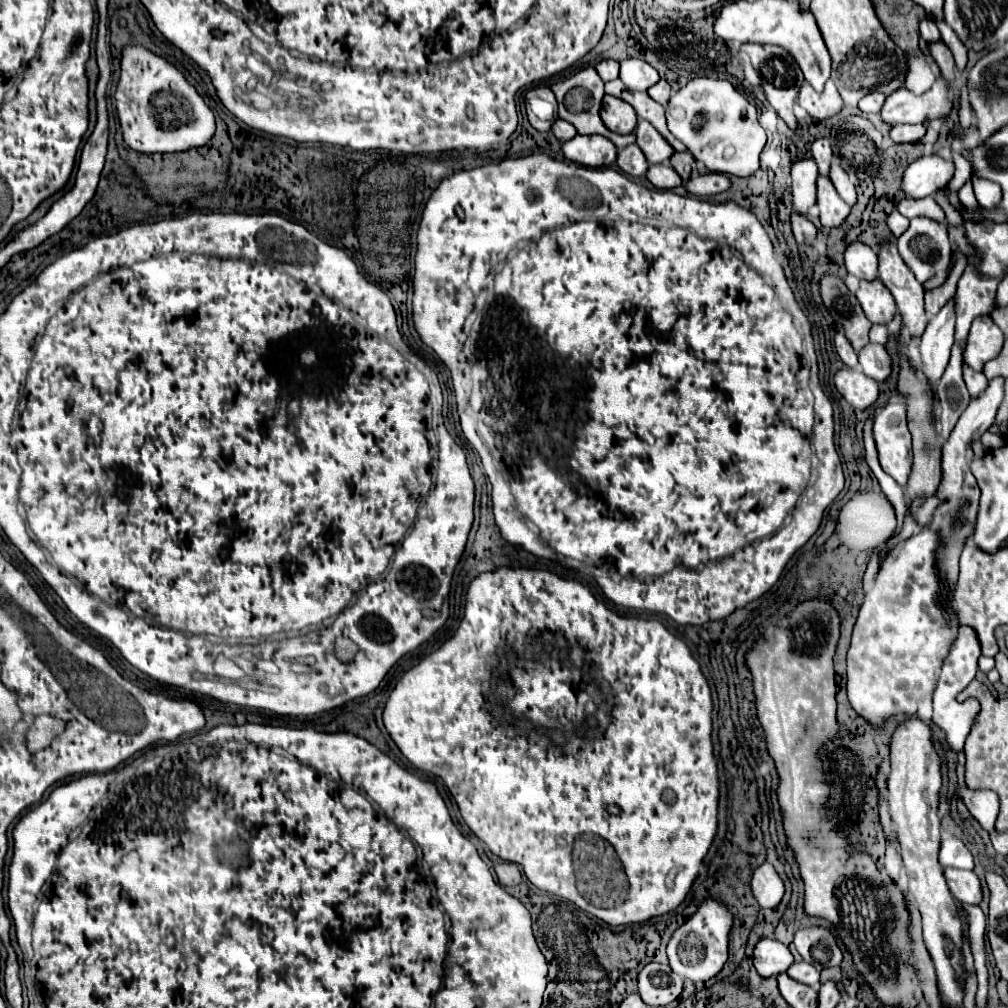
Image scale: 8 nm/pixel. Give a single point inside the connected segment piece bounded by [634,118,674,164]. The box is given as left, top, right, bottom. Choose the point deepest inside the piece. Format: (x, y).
(657, 150)

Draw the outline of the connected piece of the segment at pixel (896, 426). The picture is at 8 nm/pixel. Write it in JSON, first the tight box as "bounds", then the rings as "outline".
{"bounds":[874,404,912,486],"outline":[[[888,404],[874,418],[874,438],[880,450],[880,464],[884,472],[888,472],[900,486],[906,486],[912,468],[912,438],[906,422],[906,406],[904,404]]]}

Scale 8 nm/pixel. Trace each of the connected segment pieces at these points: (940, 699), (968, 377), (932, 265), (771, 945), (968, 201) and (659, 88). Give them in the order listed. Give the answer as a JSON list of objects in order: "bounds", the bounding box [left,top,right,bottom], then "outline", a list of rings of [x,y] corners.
[{"bounds":[932,626,982,752],"outline":[[[960,626],[958,634],[956,634],[956,640],[952,644],[952,650],[950,650],[948,658],[944,660],[942,674],[940,674],[940,680],[938,680],[938,688],[934,692],[934,718],[932,718],[934,724],[940,730],[946,732],[948,744],[956,752],[960,752],[964,748],[966,736],[968,736],[968,732],[974,724],[974,716],[980,710],[980,704],[976,699],[968,699],[960,703],[956,702],[956,696],[976,678],[980,656],[982,656],[982,652],[980,652],[980,640],[976,638],[976,632],[970,626]]]},{"bounds":[964,366,988,398],"outline":[[[964,366],[964,382],[968,386],[970,396],[974,398],[976,394],[980,394],[980,390],[984,390],[984,386],[988,386],[988,378],[982,372],[974,372],[968,366]]]},{"bounds":[896,218,950,284],"outline":[[[914,218],[910,222],[910,228],[898,236],[896,248],[900,252],[900,258],[910,266],[914,272],[916,280],[922,284],[928,278],[936,274],[936,270],[946,270],[948,260],[950,260],[950,242],[948,242],[948,232],[946,232],[946,222],[934,222],[928,218]]]},{"bounds":[754,938,794,978],"outline":[[[764,938],[754,948],[754,966],[758,974],[764,978],[786,972],[792,966],[792,962],[794,962],[794,956],[788,950],[788,946],[784,946],[774,938]]]},{"bounds":[960,182,978,210],"outline":[[[966,182],[966,184],[960,188],[960,202],[962,202],[964,206],[972,208],[972,210],[978,206],[978,202],[976,202],[976,198],[974,198],[974,192],[972,192],[972,184],[970,184],[970,182]]]},{"bounds":[648,80,670,106],"outline":[[[660,80],[658,84],[654,84],[654,86],[648,90],[648,94],[650,94],[652,100],[660,102],[662,106],[666,106],[666,104],[668,104],[668,98],[670,98],[670,84],[668,84],[666,80]]]}]

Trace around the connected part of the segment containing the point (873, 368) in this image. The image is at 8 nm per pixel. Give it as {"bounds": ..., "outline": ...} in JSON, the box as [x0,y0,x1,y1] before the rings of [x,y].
{"bounds":[858,344,892,384],"outline":[[[880,344],[864,346],[864,350],[858,352],[858,358],[862,372],[880,384],[886,382],[888,376],[892,374],[892,358],[886,352],[886,348]]]}

